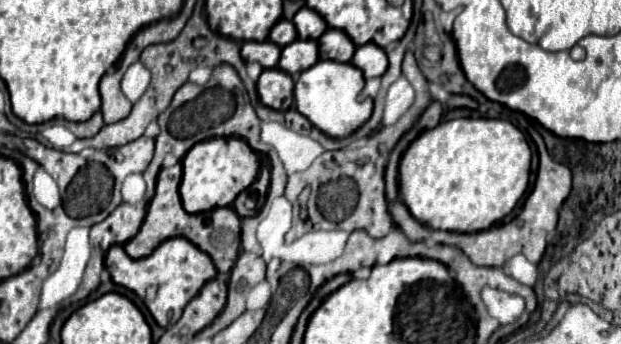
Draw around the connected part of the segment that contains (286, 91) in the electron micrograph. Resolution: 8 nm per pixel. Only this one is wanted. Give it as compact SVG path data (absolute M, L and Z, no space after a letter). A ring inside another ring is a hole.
M277 67L263 69L257 81L257 93L263 105L277 111L287 111L293 105L293 79Z

